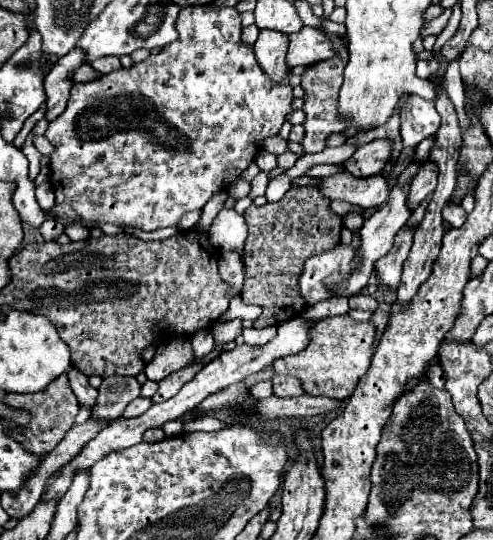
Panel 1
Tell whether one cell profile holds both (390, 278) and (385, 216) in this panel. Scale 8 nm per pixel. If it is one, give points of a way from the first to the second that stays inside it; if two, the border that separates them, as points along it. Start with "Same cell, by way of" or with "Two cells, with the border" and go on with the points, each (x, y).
Two cells, with the border (373, 277), (373, 264), (390, 251), (397, 234), (405, 227)

